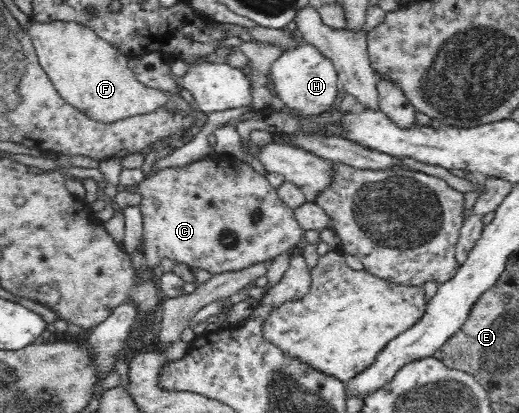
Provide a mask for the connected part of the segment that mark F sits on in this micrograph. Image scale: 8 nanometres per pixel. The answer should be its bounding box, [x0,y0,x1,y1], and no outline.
[26,17,169,123]

